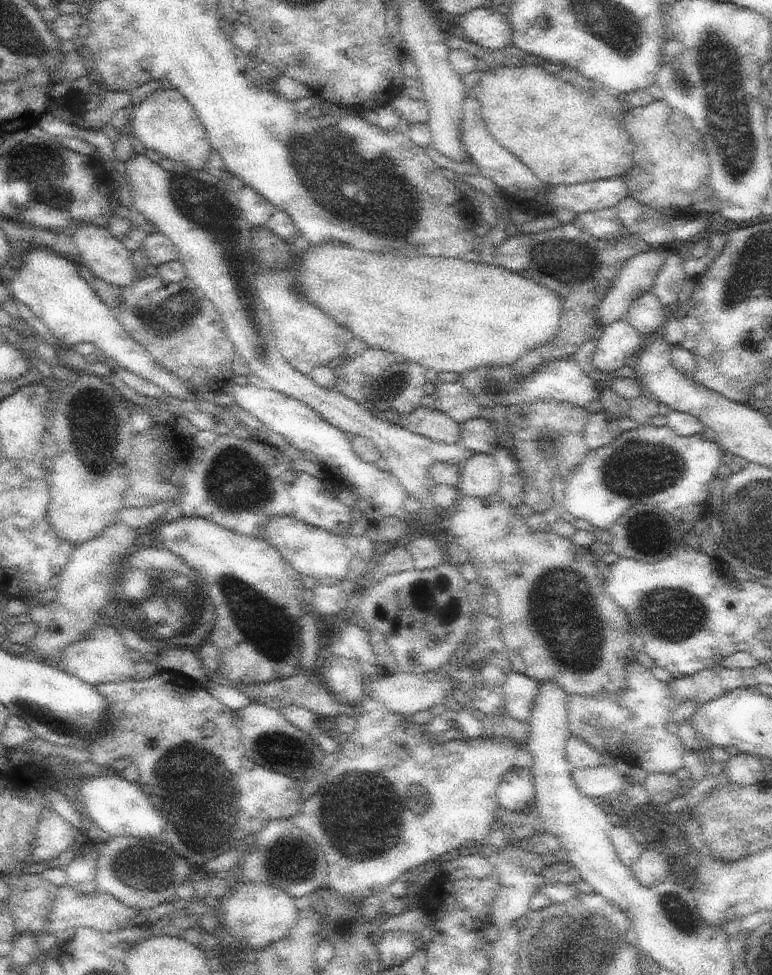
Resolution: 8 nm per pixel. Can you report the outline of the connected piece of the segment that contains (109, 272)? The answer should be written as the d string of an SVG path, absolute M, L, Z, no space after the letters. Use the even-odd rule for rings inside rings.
M78 223L67 232L76 245L80 262L90 268L95 278L116 284L117 287L129 285L140 275L133 261L132 253L124 246L124 243L112 236L112 233L103 226L94 223Z

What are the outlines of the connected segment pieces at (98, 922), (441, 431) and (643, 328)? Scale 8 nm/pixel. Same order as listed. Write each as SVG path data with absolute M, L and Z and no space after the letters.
M67 884L57 890L57 895L52 902L52 910L47 919L47 925L52 934L60 934L68 927L90 927L103 933L109 933L116 929L125 929L144 924L142 910L132 908L111 894L96 891L85 895L70 888Z
M420 405L414 412L403 418L403 424L404 428L438 442L453 443L460 441L461 438L461 426L437 407L429 409Z
M650 290L634 301L625 316L642 336L664 329L669 315L662 301Z

